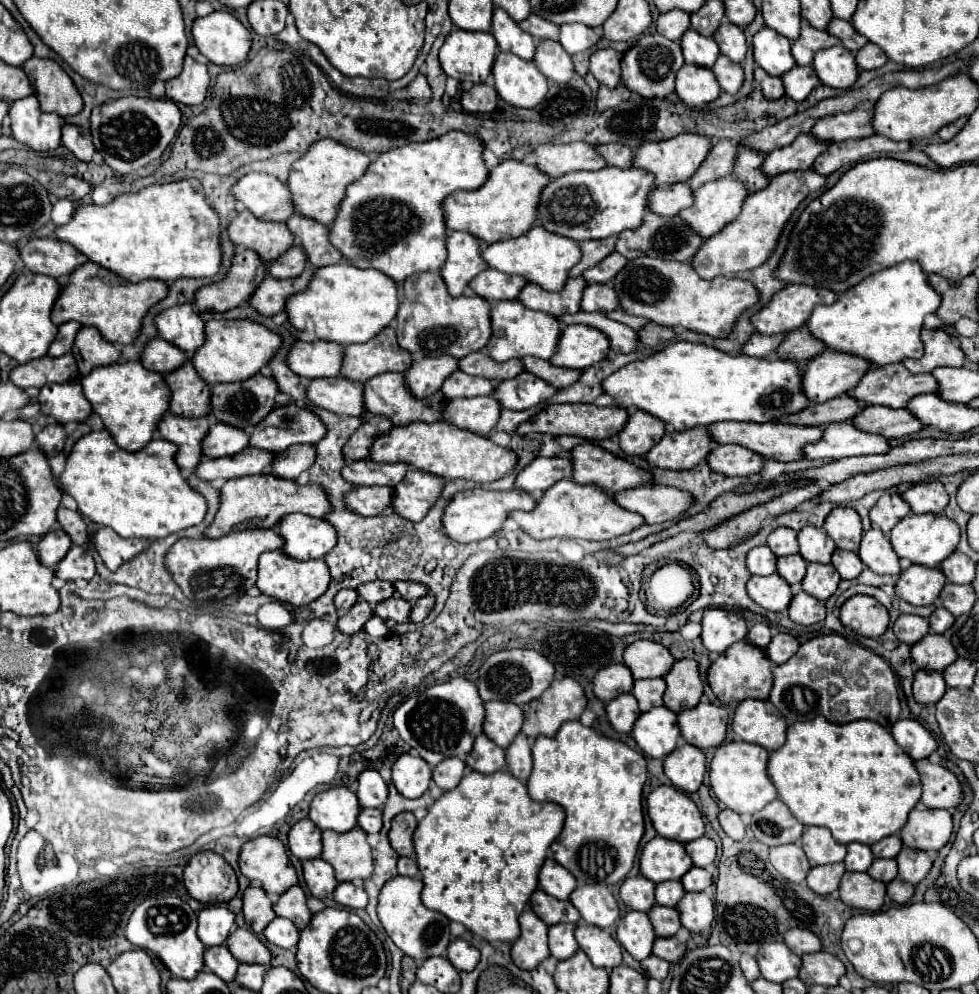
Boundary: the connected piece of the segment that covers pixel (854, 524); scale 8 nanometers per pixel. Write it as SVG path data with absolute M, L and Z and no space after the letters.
M835 507L825 519L825 531L835 541L839 549L857 551L861 541L861 519L859 513L851 507Z

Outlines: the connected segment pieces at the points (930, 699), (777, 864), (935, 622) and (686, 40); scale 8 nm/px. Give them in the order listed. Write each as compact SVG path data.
M917 671L913 681L913 695L919 703L931 705L937 703L945 693L945 679L939 671Z
M797 843L773 847L769 853L769 861L785 879L791 879L793 883L805 881L807 871L811 869L807 855L803 855L803 849Z
M939 605L929 617L929 627L933 633L945 633L953 625L953 621L955 621L955 617L945 607Z
M689 29L681 39L681 49L685 55L685 63L713 67L715 59L719 57L719 47L713 37L699 35L695 29Z

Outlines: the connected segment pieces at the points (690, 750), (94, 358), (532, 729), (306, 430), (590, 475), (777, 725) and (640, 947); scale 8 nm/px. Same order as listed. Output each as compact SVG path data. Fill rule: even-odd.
M689 743L679 745L665 759L665 775L671 779L671 783L677 789L685 793L693 793L701 787L705 771L707 765L705 765L703 751Z
M81 327L71 351L81 375L87 375L99 365L113 365L121 357L121 351L113 343L105 341L99 331L95 331L95 327Z
M573 677L555 679L551 687L531 703L523 705L525 723L521 733L531 741L537 735L555 735L565 721L579 719L587 707L587 697Z
M295 403L277 407L263 419L263 423L257 423L249 445L257 449L265 449L271 453L285 451L287 447L295 443L317 443L323 439L325 427L311 411L305 407L299 407Z
M581 443L573 447L569 459L573 465L575 483L595 485L609 495L637 485L647 485L651 479L645 469L639 469L629 461L615 457L593 443Z
M741 701L735 709L731 727L743 741L761 745L767 751L775 751L785 743L787 721L771 701Z
M627 911L617 923L617 941L633 955L633 959L643 961L649 957L655 941L655 931L647 913Z

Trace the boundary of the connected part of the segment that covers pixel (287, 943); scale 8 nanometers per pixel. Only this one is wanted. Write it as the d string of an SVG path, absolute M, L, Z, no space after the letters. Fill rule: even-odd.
M277 917L275 921L271 921L263 931L263 935L267 937L269 943L283 949L291 949L299 941L299 929L289 919L283 919L283 917Z

